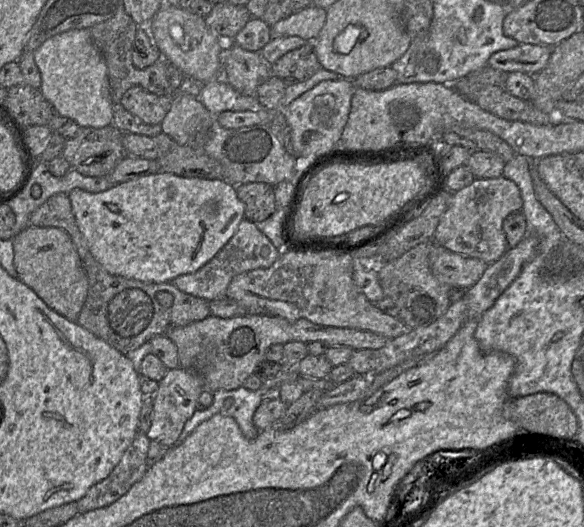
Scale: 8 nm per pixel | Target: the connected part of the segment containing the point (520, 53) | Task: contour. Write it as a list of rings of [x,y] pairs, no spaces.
[[[519,44],[493,53],[487,65],[507,73],[522,72],[536,75],[548,64],[551,52],[552,47],[546,45]]]

